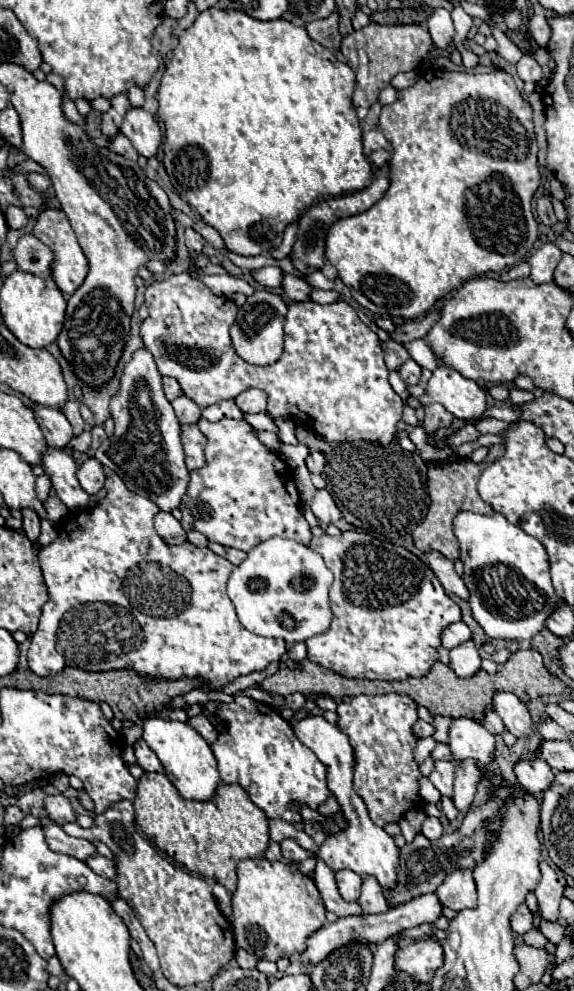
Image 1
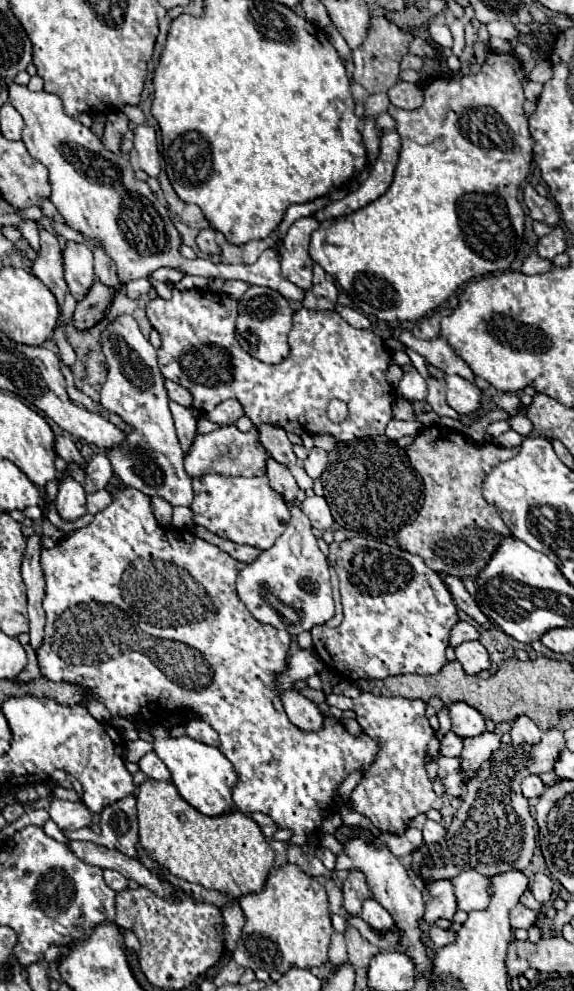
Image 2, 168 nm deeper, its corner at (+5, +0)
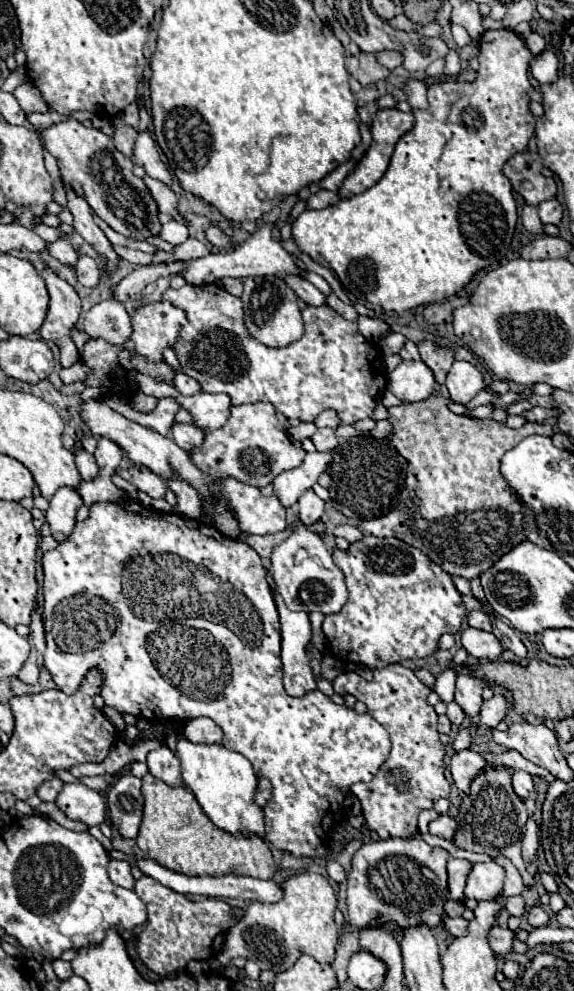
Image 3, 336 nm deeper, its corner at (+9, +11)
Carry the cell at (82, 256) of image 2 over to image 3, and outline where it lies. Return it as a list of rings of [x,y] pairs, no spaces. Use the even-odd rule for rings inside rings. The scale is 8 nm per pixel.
[[[79,254],[75,274],[83,286],[97,286],[101,280],[101,270],[99,270],[97,262],[87,254]]]

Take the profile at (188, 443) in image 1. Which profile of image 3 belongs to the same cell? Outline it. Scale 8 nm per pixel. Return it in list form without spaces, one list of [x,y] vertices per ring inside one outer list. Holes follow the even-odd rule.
[[[269,402],[233,406],[225,426],[205,432],[203,444],[189,452],[193,464],[211,478],[233,476],[245,484],[263,488],[283,470],[291,470],[303,462],[305,450],[291,444],[287,430],[279,424]]]

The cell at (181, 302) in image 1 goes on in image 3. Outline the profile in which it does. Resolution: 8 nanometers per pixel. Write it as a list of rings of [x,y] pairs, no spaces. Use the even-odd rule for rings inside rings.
[[[185,284],[179,290],[169,288],[163,292],[161,300],[175,304],[187,316],[187,324],[179,330],[173,350],[177,354],[181,372],[195,378],[201,384],[203,392],[225,392],[235,406],[267,400],[285,418],[297,418],[301,422],[313,422],[327,408],[337,410],[339,420],[345,426],[365,418],[373,418],[377,398],[387,384],[379,350],[373,344],[367,344],[367,338],[359,332],[357,322],[345,320],[333,308],[309,306],[309,304],[303,306],[301,310],[305,322],[303,338],[285,348],[267,348],[247,332],[243,324],[241,298],[229,294],[225,288],[217,284],[205,284],[205,286]]]

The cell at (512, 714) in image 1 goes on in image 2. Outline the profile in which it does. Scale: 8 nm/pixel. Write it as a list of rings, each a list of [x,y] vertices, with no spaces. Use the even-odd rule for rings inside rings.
[[[519,715],[513,723],[511,723],[511,743],[513,745],[521,745],[521,743],[529,743],[535,745],[541,741],[541,729],[525,715]]]

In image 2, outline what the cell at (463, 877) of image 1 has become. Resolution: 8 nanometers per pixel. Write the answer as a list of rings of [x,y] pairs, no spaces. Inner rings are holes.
[[[463,871],[455,879],[455,895],[457,895],[457,907],[463,911],[483,911],[491,901],[491,881],[477,873],[477,871]]]

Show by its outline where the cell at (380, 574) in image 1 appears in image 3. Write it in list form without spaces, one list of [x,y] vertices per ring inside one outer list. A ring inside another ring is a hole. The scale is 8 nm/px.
[[[371,534],[353,542],[347,550],[333,550],[333,560],[345,576],[349,598],[341,612],[323,620],[323,632],[335,658],[361,664],[371,670],[403,660],[433,656],[441,634],[457,634],[465,618],[463,598],[453,580],[421,550],[399,538],[375,538]]]

